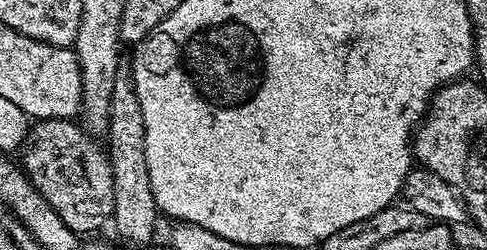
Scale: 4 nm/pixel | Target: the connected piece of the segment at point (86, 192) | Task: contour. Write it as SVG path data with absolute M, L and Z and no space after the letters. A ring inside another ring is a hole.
M40 119L28 130L21 148L22 155L21 167L27 172L27 178L39 190L41 197L45 197L45 201L57 209L61 221L65 221L71 231L84 233L83 231L95 231L106 223L108 226L113 213L113 169L106 146L94 134L88 133L71 119Z

